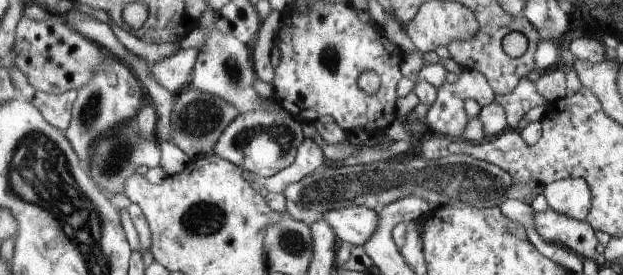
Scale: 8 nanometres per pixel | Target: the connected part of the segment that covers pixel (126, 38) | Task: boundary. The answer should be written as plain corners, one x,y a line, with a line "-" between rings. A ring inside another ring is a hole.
115,23
114,27
111,25
109,29
114,31
114,35
118,37
118,41
120,41
128,51
144,59
150,68
158,61
174,55
175,52
181,48
180,43
177,42
146,43
136,38
132,33
120,28

